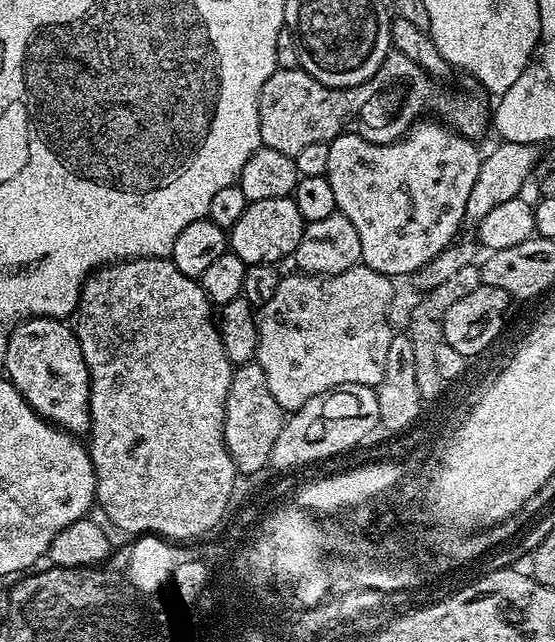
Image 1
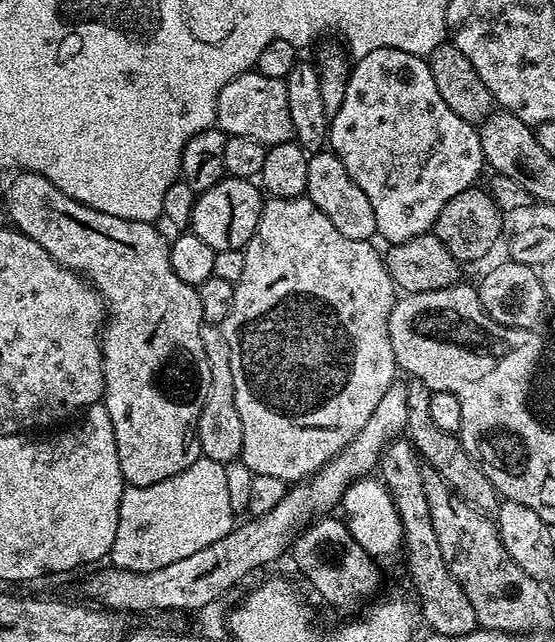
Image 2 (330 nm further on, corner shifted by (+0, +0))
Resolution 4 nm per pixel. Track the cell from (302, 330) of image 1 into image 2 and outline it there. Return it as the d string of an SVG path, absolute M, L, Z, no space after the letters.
M307 195L290 198L268 198L264 201L264 209L258 218L258 226L250 238L250 242L242 249L246 263L242 266L242 278L238 278L234 290L234 306L230 306L230 314L226 314L223 322L226 346L230 346L230 370L234 374L234 406L238 406L238 418L242 418L242 450L240 459L250 466L252 475L257 478L269 476L272 480L290 480L303 482L320 471L326 462L330 462L347 444L370 422L370 414L378 402L382 402L382 394L397 379L398 369L394 350L390 346L390 330L388 319L398 299L398 289L393 284L388 268L384 264L381 249L375 248L372 240L355 240L341 234L314 206Z

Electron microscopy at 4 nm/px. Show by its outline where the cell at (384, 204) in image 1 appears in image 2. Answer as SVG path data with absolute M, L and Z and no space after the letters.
M393 48L370 50L366 58L351 65L346 98L342 98L342 106L330 116L328 144L342 166L346 166L346 174L350 174L366 198L370 198L377 233L384 235L389 245L432 232L438 214L442 214L442 206L446 206L454 194L473 187L479 181L476 179L480 171L486 168L479 131L446 106L442 94L438 94L427 59Z

